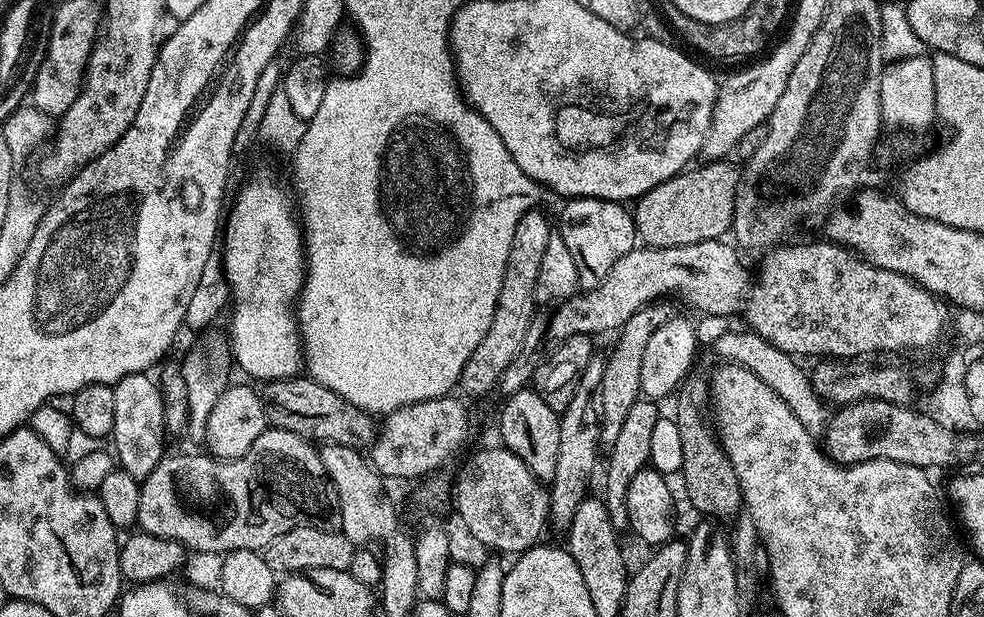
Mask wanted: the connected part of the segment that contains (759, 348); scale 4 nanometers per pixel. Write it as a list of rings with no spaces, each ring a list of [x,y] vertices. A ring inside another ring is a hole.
[[[751,330],[744,332],[726,332],[720,335],[714,342],[714,352],[720,356],[721,361],[737,363],[756,374],[760,380],[768,384],[793,411],[798,422],[805,427],[811,436],[823,437],[830,419],[829,407],[823,402],[815,390],[811,377],[804,372],[795,357],[788,352],[778,350],[772,343],[766,342],[760,335]],[[828,407],[828,409],[826,408]]]

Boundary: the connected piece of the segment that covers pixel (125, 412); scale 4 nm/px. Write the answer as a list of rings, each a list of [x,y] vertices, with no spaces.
[[[139,372],[114,385],[114,430],[110,443],[116,447],[114,456],[122,471],[141,482],[165,459],[164,436],[169,435],[160,385],[150,377],[151,375]]]

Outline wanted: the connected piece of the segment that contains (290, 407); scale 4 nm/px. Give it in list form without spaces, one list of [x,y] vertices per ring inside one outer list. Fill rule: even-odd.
[[[307,374],[293,376],[291,380],[267,381],[260,392],[260,400],[264,404],[264,413],[269,425],[282,425],[286,430],[297,432],[298,435],[303,436],[306,440],[313,442],[324,440],[323,443],[325,445],[340,444],[343,448],[351,448],[353,450],[371,449],[372,443],[376,441],[378,424],[377,421],[372,421],[375,420],[373,413],[363,412],[358,406],[346,402],[346,398],[334,394],[334,390],[322,386]]]

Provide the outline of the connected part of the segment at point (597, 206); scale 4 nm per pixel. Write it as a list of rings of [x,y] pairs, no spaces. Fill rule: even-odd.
[[[578,196],[567,201],[560,212],[558,234],[562,242],[574,257],[574,266],[578,266],[578,282],[581,289],[598,287],[614,270],[614,262],[637,247],[638,235],[633,213],[623,203],[615,200],[599,200],[593,196]],[[624,208],[627,208],[624,209]]]

